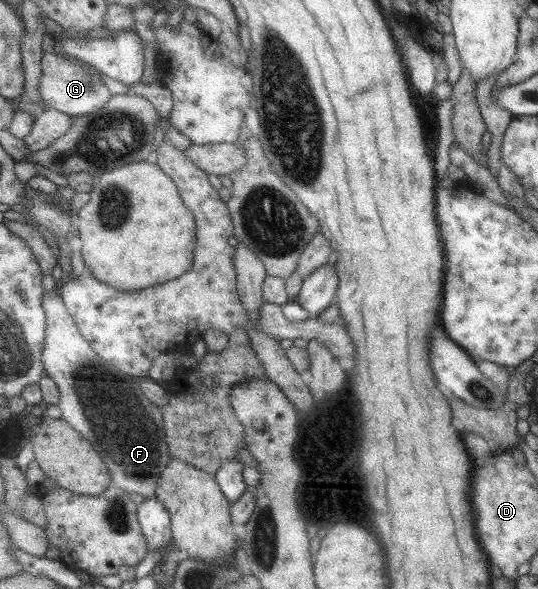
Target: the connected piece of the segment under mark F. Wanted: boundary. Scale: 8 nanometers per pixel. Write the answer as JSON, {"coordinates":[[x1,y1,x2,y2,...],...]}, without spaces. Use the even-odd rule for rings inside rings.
{"coordinates":[[56,290,43,292,42,306,45,317,43,364,46,375,54,381,59,391,58,410,61,419,86,441,92,443,94,452,106,464,111,485,120,490,136,493,143,498,154,497,156,481,162,473,161,469,170,461,169,450,165,441,164,427,160,408,146,401,146,396,132,381,131,376,102,359,81,336,72,316,67,312,61,297]]}

